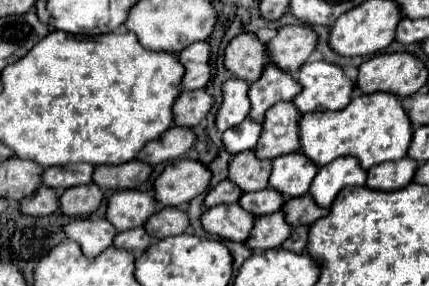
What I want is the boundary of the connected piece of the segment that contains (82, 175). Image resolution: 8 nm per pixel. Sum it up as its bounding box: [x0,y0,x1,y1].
[41,164,93,192]

